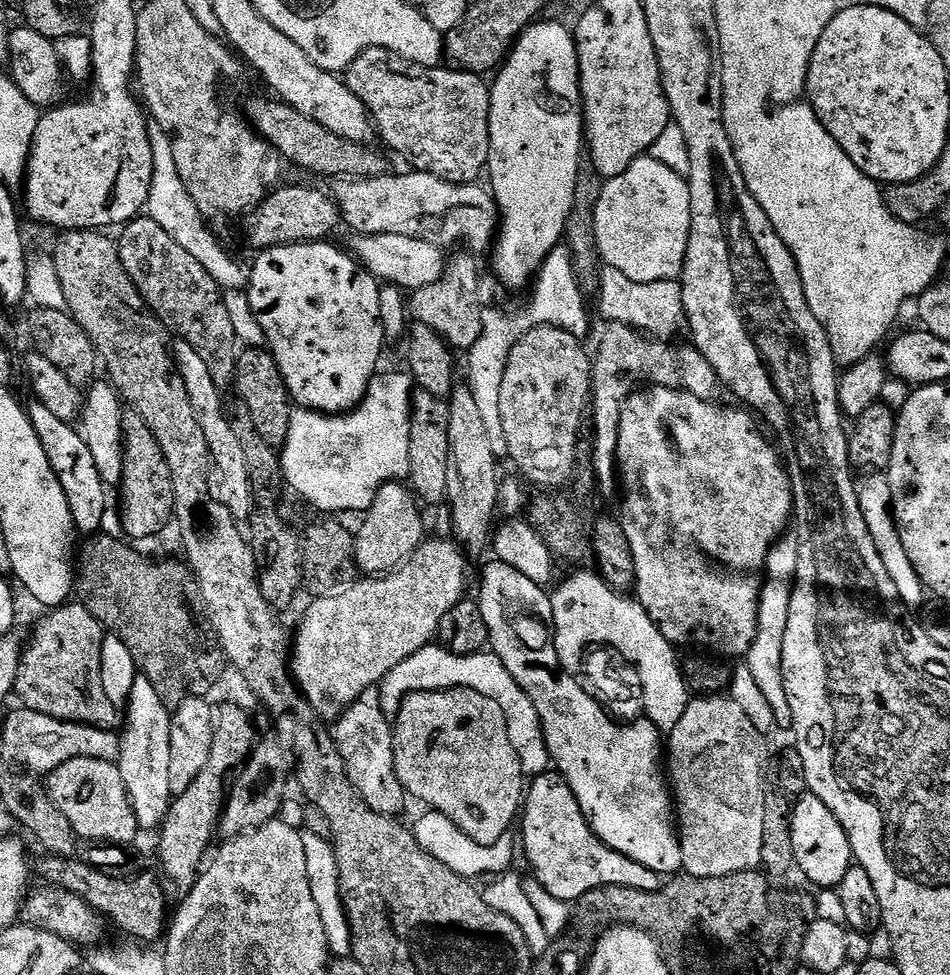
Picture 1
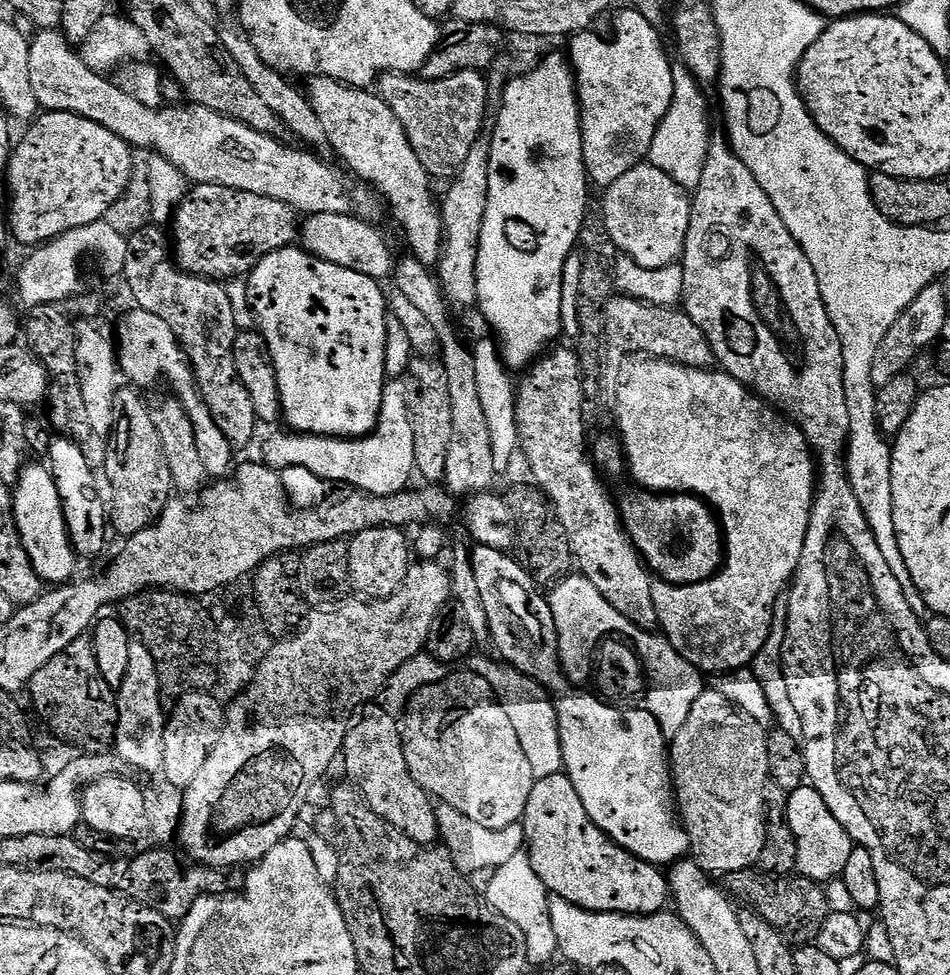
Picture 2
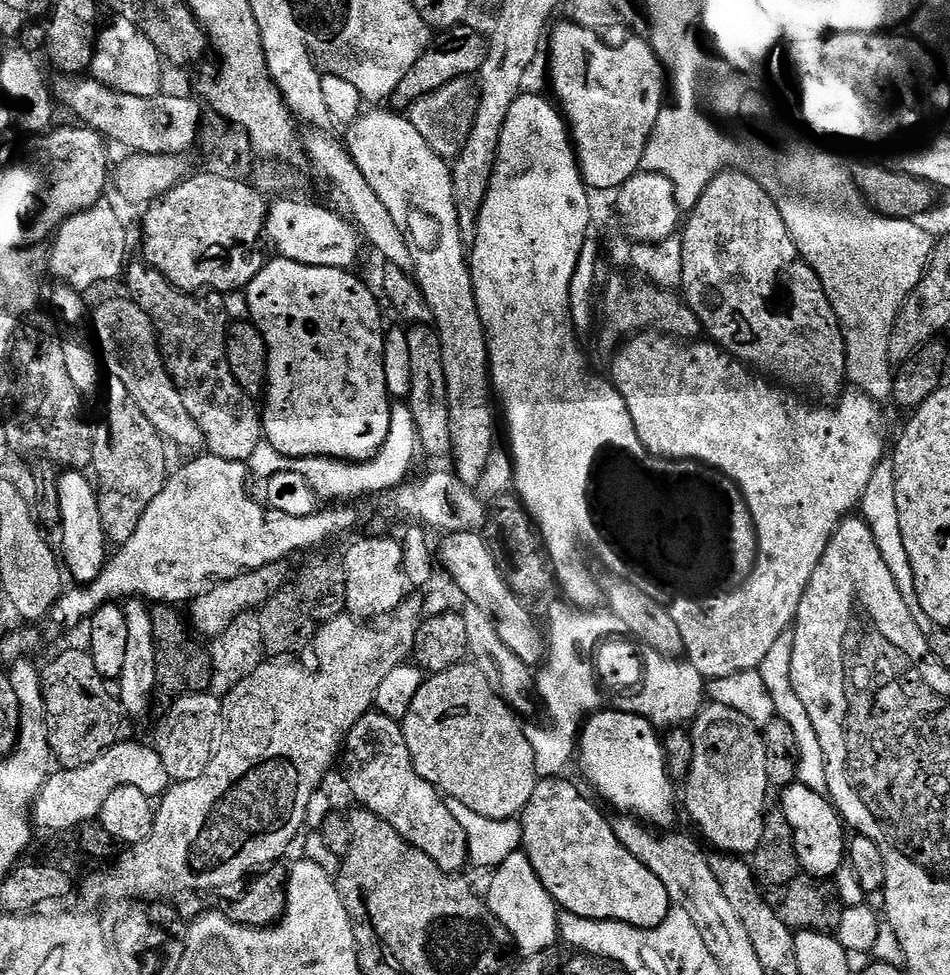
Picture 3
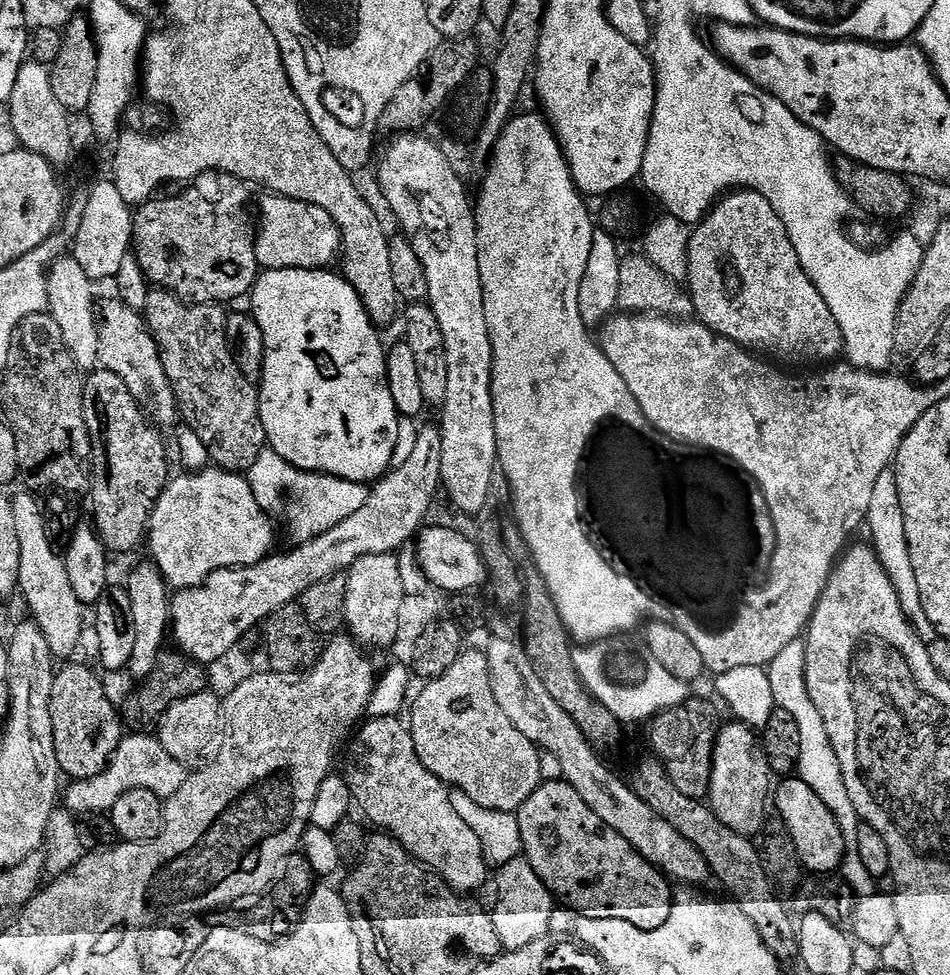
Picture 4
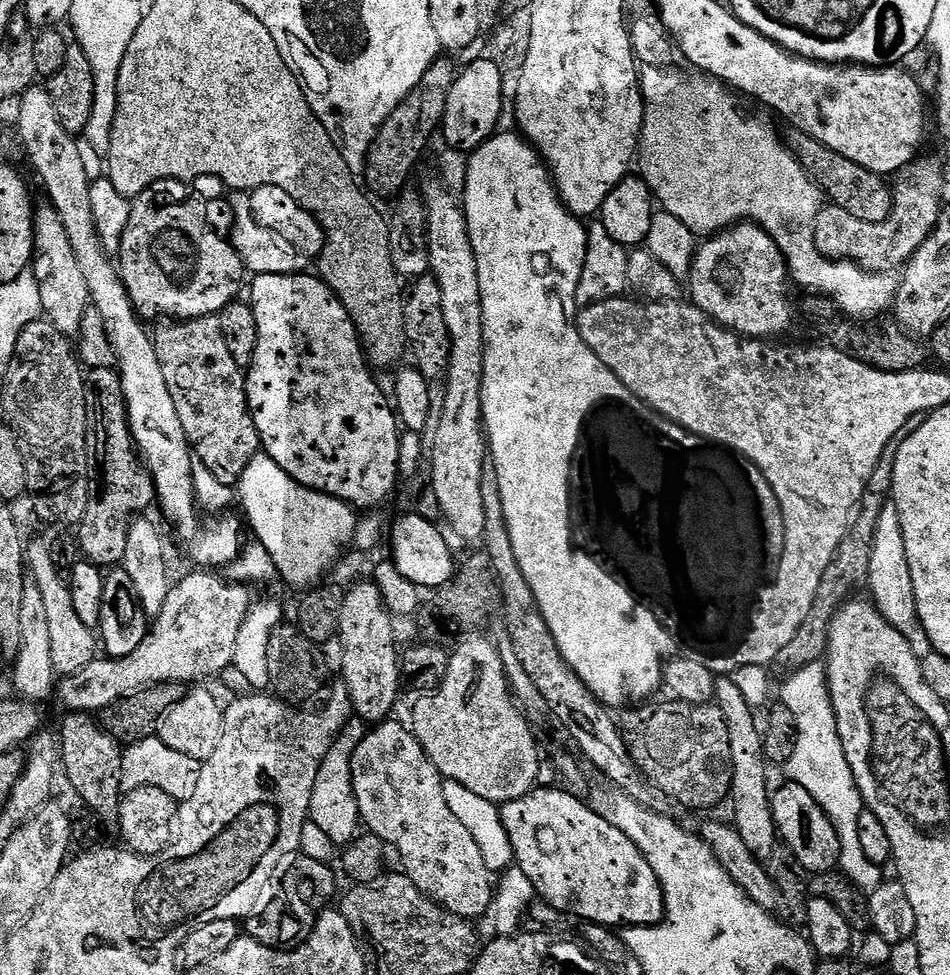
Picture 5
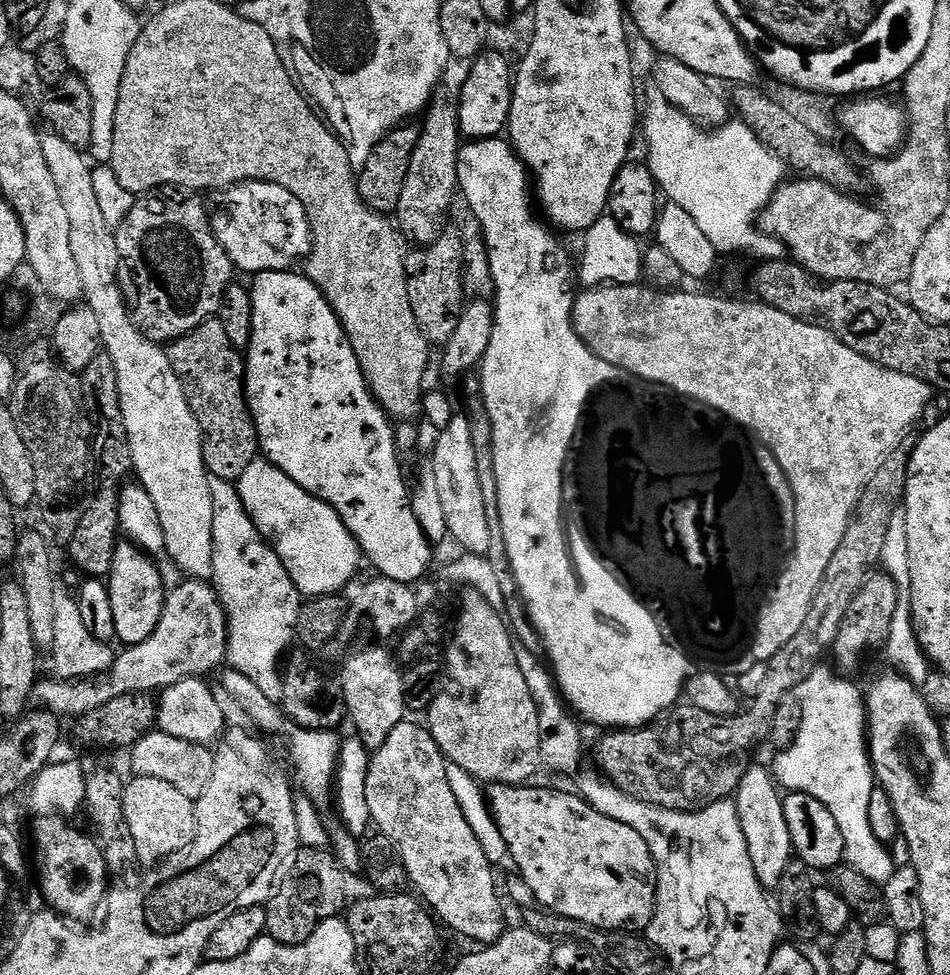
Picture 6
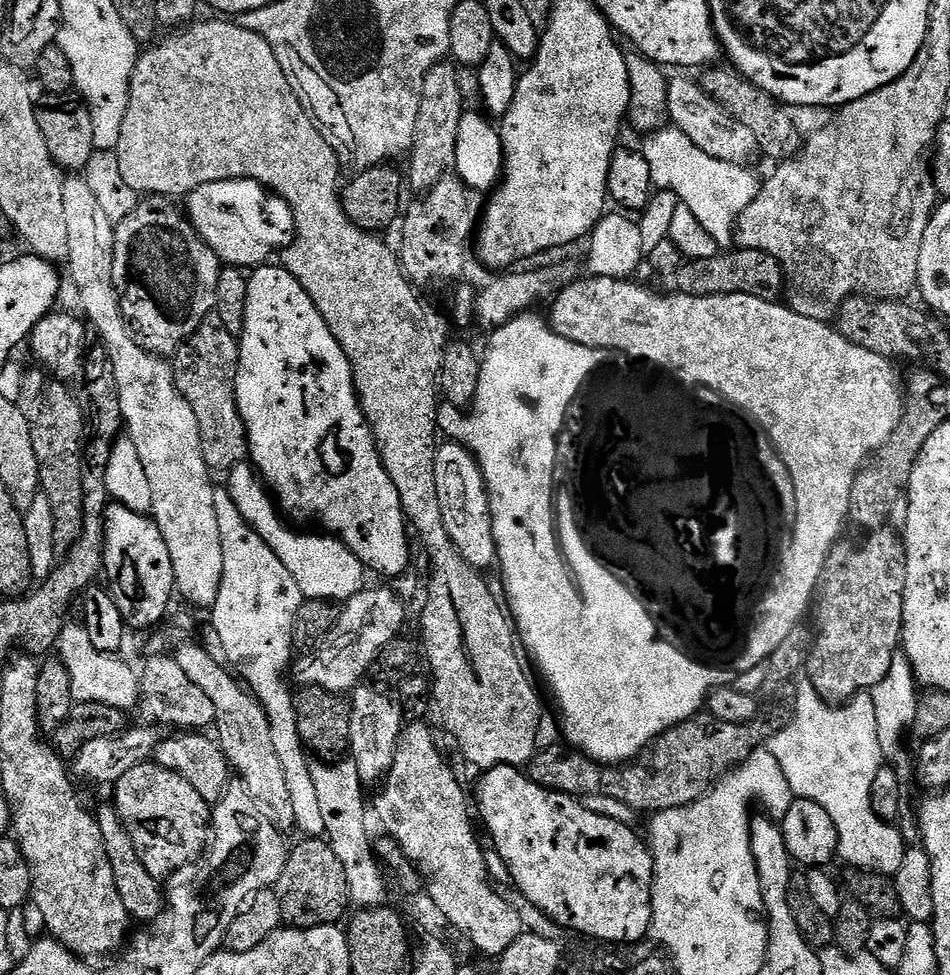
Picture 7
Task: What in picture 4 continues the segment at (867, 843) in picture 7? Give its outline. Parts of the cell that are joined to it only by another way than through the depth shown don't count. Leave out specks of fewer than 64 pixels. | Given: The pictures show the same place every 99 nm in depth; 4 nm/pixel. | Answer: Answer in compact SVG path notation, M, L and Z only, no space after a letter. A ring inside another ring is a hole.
M785 650L777 654L766 669L776 699L775 707L786 710L798 722L801 739L801 754L798 765L799 779L804 780L806 786L810 786L810 790L814 790L814 794L818 794L818 798L822 798L822 802L826 802L830 814L834 814L834 818L842 830L844 835L842 879L844 883L852 887L852 891L857 897L874 895L878 892L877 877L867 873L866 866L862 866L862 858L858 858L858 826L862 823L861 818L854 810L854 802L850 802L850 794L846 790L834 746L831 745L830 738L826 734L826 725L822 722L818 707L814 706L810 694L807 693L803 655L799 651L792 651Z

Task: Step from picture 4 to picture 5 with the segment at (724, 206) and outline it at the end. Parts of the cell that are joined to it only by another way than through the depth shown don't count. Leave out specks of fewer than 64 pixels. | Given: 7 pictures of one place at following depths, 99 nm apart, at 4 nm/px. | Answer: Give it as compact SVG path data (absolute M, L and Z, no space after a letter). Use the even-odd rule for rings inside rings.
M741 222L707 237L697 247L696 257L692 260L691 284L691 303L702 309L717 324L730 332L739 332L745 338L780 338L792 324L792 300L788 297L788 266L778 250L776 240L770 238L766 229L758 224Z

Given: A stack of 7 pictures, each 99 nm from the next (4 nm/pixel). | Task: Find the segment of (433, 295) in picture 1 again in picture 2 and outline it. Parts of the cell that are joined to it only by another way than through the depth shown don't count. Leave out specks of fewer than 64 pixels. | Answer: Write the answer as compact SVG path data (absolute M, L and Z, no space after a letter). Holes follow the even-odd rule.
M481 138L474 142L466 162L462 162L449 184L452 185L449 186L444 200L442 196L440 204L440 214L444 217L444 246L440 250L438 279L449 305L457 309L468 308L476 304L478 294L478 246L490 190L490 143L487 139Z

